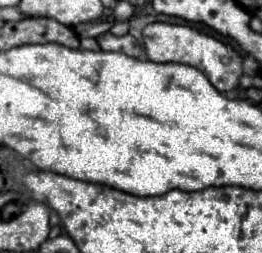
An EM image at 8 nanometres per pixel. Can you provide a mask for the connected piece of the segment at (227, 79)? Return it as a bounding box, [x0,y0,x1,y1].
[143,22,243,92]

